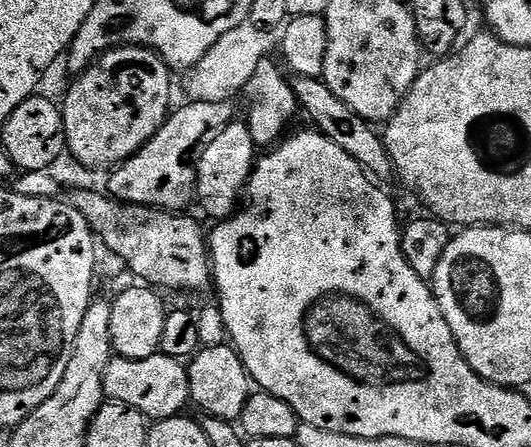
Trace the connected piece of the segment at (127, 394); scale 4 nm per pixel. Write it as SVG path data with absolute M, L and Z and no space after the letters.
M165 354L145 357L144 359L120 359L112 358L109 369L105 369L105 381L103 382L103 394L110 402L127 403L133 409L147 416L148 420L173 419L180 414L183 406L188 406L191 398L189 389L189 377L187 367L182 362Z

